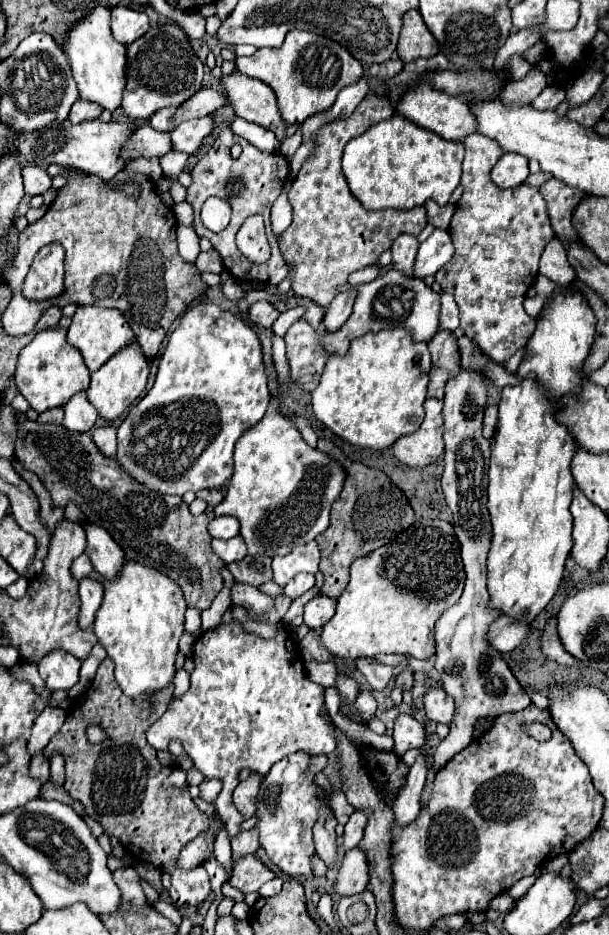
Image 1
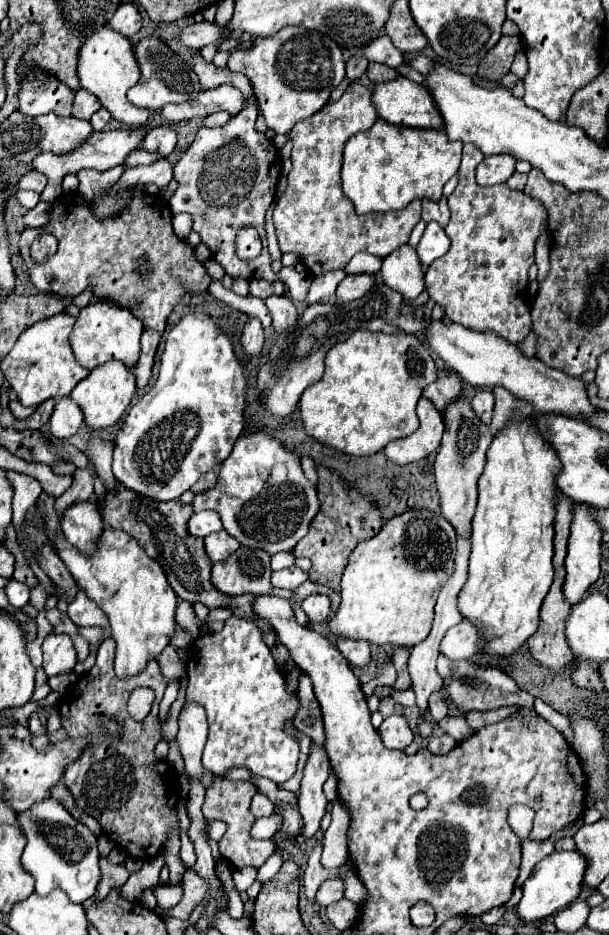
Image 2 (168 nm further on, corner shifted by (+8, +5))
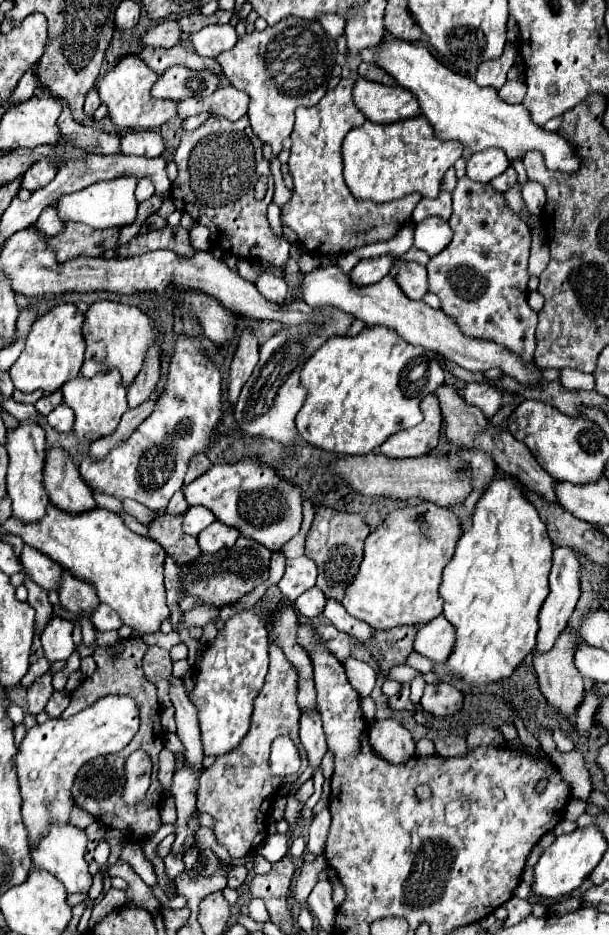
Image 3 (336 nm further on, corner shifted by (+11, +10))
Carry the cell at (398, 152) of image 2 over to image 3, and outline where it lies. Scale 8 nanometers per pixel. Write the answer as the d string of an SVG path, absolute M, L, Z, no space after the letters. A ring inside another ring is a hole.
M424 115L390 125L366 121L364 125L350 129L342 141L344 179L354 199L360 201L388 203L414 191L422 197L436 197L444 173L462 157L462 147L464 145L458 141L440 141Z

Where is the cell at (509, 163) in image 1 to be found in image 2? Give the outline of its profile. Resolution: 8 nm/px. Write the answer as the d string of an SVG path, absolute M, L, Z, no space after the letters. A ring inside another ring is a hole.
M509 154L487 156L477 166L477 184L479 186L503 184L507 178L511 178L513 172L515 172L515 158L511 158Z

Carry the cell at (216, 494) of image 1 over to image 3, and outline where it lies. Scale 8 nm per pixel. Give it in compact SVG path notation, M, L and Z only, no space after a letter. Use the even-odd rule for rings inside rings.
M196 455L196 457L192 457L192 461L190 461L190 469L188 469L186 477L184 477L184 485L192 483L192 481L198 479L200 475L204 475L210 467L212 467L212 463L210 463L210 459L208 459L206 455Z

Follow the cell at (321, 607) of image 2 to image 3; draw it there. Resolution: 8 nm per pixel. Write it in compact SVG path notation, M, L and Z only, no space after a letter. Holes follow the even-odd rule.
M312 587L312 589L304 591L304 593L296 599L294 607L298 609L298 613L300 613L300 615L304 615L304 617L312 619L312 617L318 617L318 615L322 613L324 603L326 603L324 593L322 593L318 587Z

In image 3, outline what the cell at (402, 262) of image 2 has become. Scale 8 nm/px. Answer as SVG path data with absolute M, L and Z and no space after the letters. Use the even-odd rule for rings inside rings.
M396 259L394 267L398 269L396 273L396 283L404 291L408 299L422 299L422 295L428 291L428 277L426 277L426 267L422 267L416 261L406 261L406 259Z

